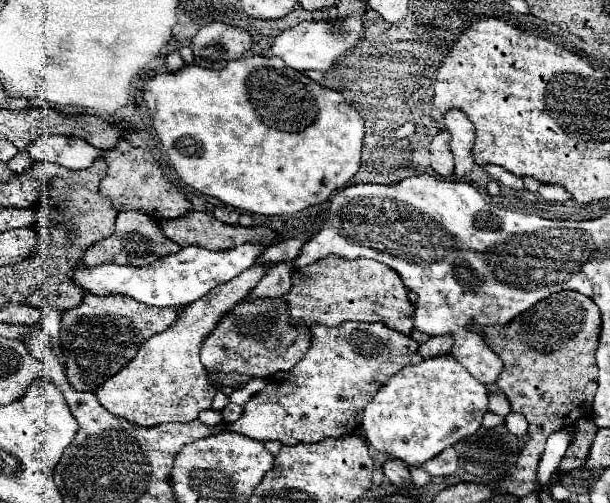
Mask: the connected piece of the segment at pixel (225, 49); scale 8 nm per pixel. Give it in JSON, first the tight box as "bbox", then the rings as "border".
{"bbox":[190,21,252,69],"border":[[[212,21],[194,35],[190,47],[194,51],[196,65],[222,69],[224,63],[240,59],[252,47],[252,37],[240,27]]]}

